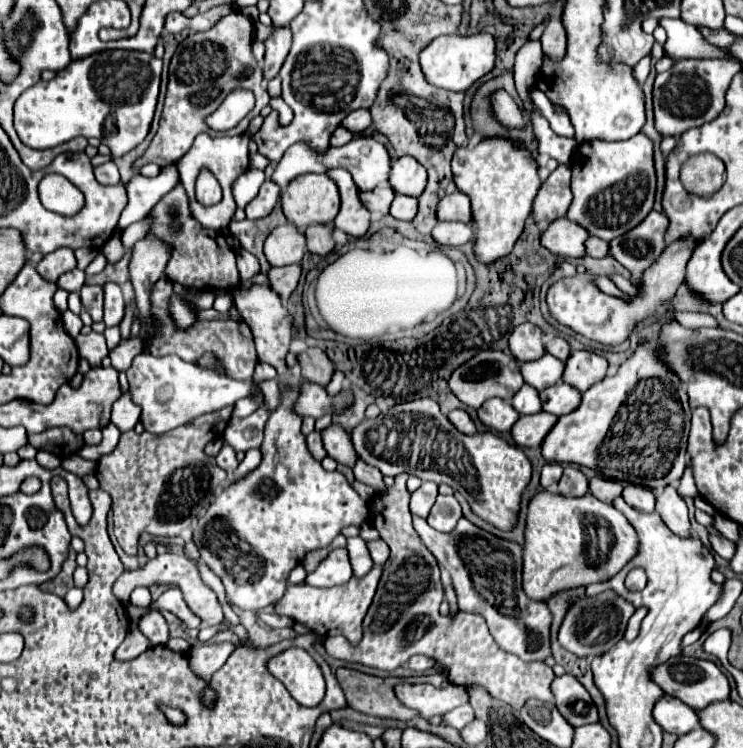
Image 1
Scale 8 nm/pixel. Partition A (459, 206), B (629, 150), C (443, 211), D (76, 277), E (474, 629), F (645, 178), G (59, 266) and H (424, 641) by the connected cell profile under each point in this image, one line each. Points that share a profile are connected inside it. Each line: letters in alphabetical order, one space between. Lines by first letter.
A C
B F
D
E H
G

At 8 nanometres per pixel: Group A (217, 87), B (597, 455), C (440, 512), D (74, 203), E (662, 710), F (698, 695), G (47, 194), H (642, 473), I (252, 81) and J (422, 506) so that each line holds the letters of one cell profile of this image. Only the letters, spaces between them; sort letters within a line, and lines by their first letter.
A I
B H
C
D G
E
F
J

